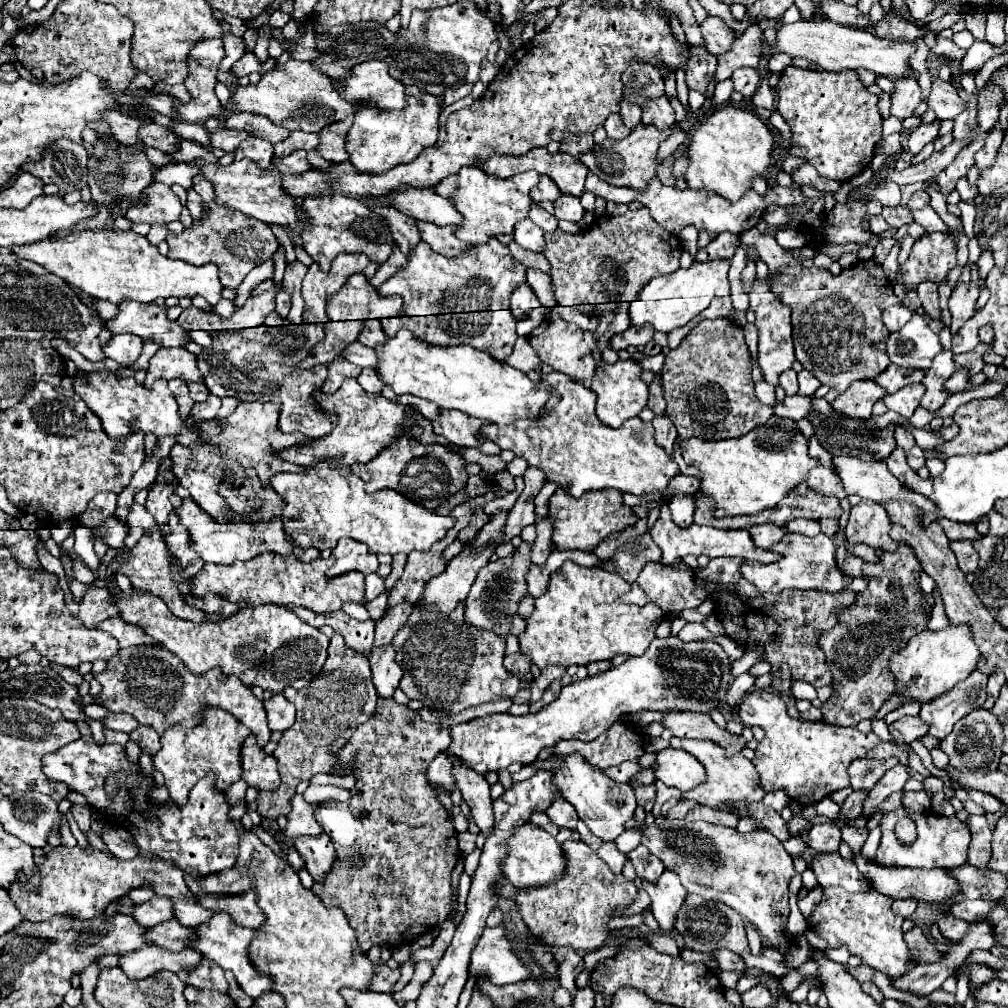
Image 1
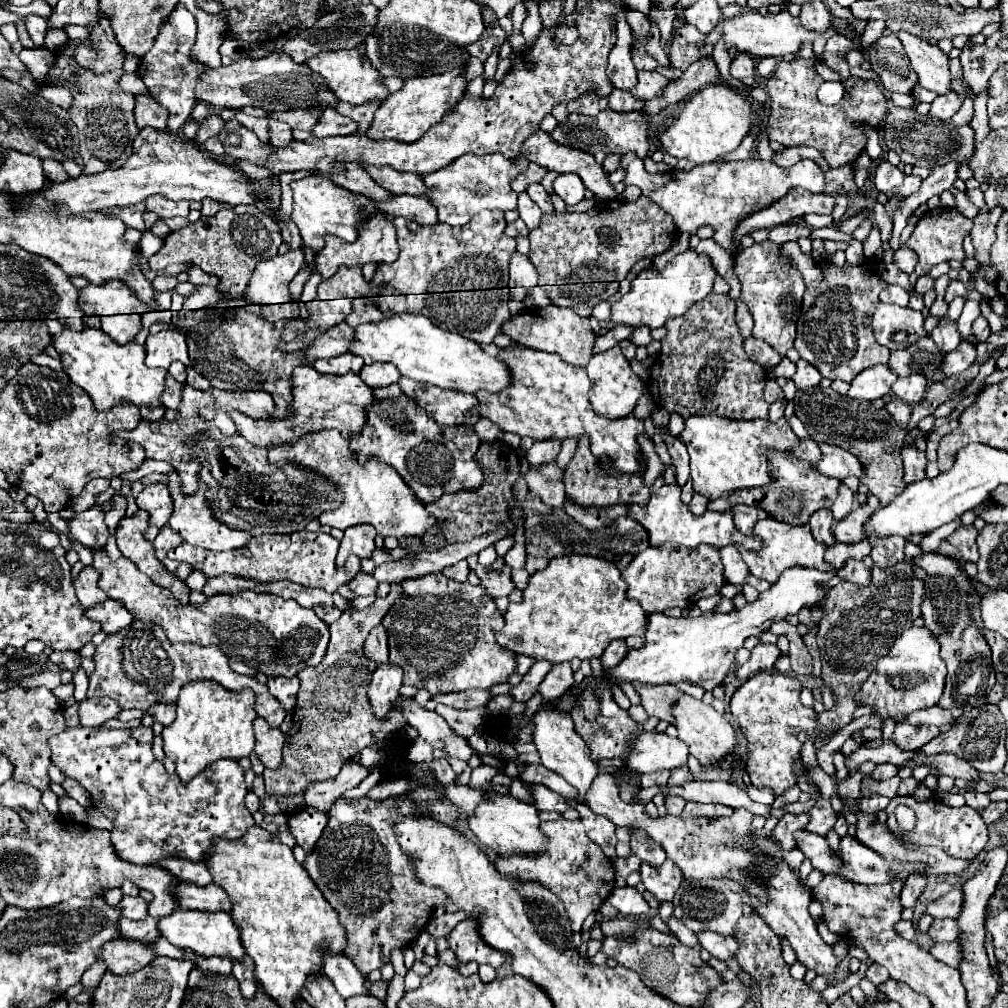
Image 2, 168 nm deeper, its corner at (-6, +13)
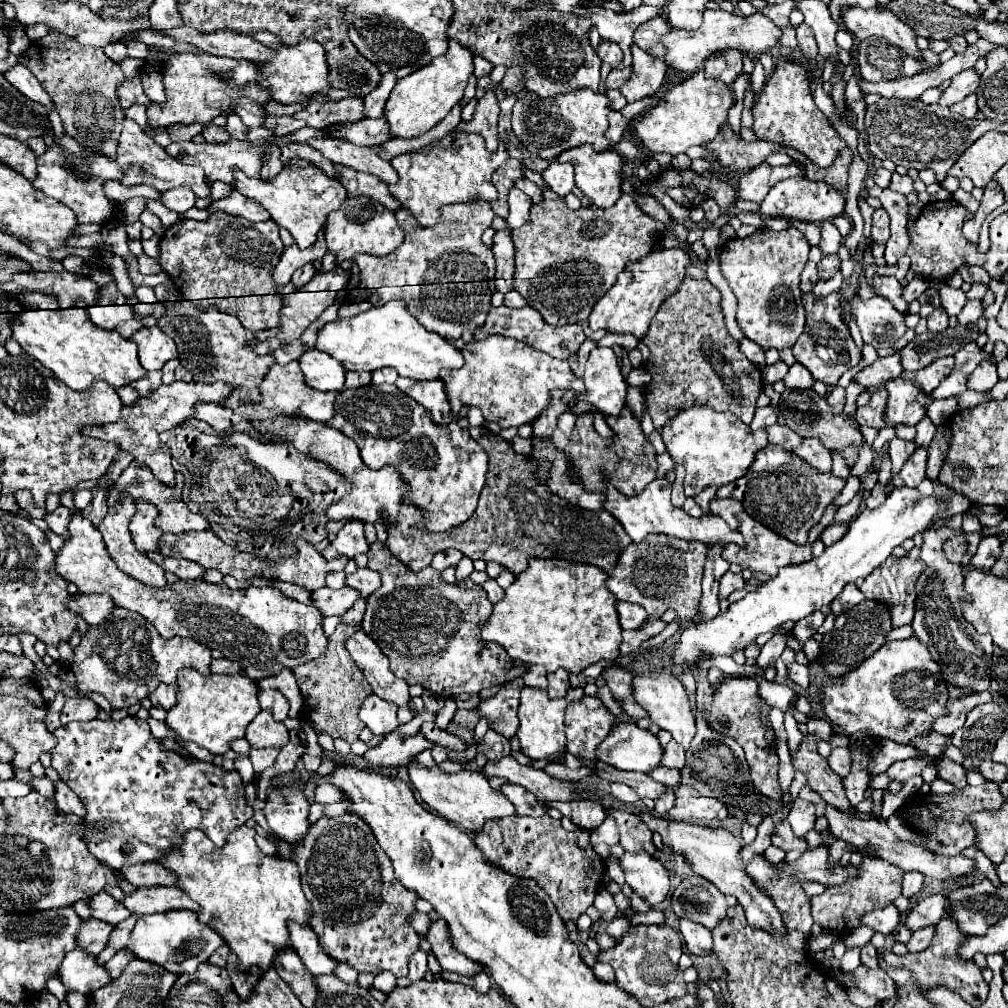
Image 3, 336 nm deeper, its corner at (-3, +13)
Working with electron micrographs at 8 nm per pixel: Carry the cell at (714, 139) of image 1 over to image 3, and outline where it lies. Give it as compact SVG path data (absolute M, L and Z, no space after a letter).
M699 70L685 82L667 90L663 100L659 100L659 104L645 112L643 118L635 124L635 134L641 138L641 144L653 154L685 154L691 146L703 146L715 140L721 126L727 122L727 112L733 104L735 98L731 88L723 86L723 82L719 80L707 78L705 72Z

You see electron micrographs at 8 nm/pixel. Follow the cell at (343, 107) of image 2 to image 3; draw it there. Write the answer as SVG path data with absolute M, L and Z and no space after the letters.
M383 74L379 86L375 90L371 90L371 94L367 94L363 98L363 110L365 110L367 118L381 118L383 116L385 102L387 102L395 82L397 82L395 74Z

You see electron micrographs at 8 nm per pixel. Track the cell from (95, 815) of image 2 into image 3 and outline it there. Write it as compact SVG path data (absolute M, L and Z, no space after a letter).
M57 782L55 784L55 802L57 806L67 812L67 814L75 814L79 818L85 818L85 806L83 802L79 802L79 796L65 784L65 782Z

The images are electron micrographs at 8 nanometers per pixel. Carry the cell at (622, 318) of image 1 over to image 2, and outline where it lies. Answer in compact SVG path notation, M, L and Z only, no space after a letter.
M614 346L614 348L610 348L610 350L602 352L602 354L596 354L590 360L590 364L586 366L586 370L588 370L590 380L594 382L594 386L590 390L590 402L592 402L592 406L596 410L596 414L612 418L612 420L630 416L636 402L638 402L638 398L644 392L644 384L631 370L629 361L624 358L620 346Z

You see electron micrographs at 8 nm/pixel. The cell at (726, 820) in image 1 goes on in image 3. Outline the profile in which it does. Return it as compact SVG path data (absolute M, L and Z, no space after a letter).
M677 786L675 788L675 806L671 808L669 818L681 822L705 822L705 820L723 820L729 816L729 810L717 798L705 798L691 786Z

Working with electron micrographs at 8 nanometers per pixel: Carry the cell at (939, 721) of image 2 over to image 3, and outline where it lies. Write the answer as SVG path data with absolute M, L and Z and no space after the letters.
M988 690L981 693L971 694L967 698L949 698L947 700L947 714L941 718L935 718L933 730L939 734L947 734L961 728L966 720L967 712L979 706L981 702L991 702L993 696Z

